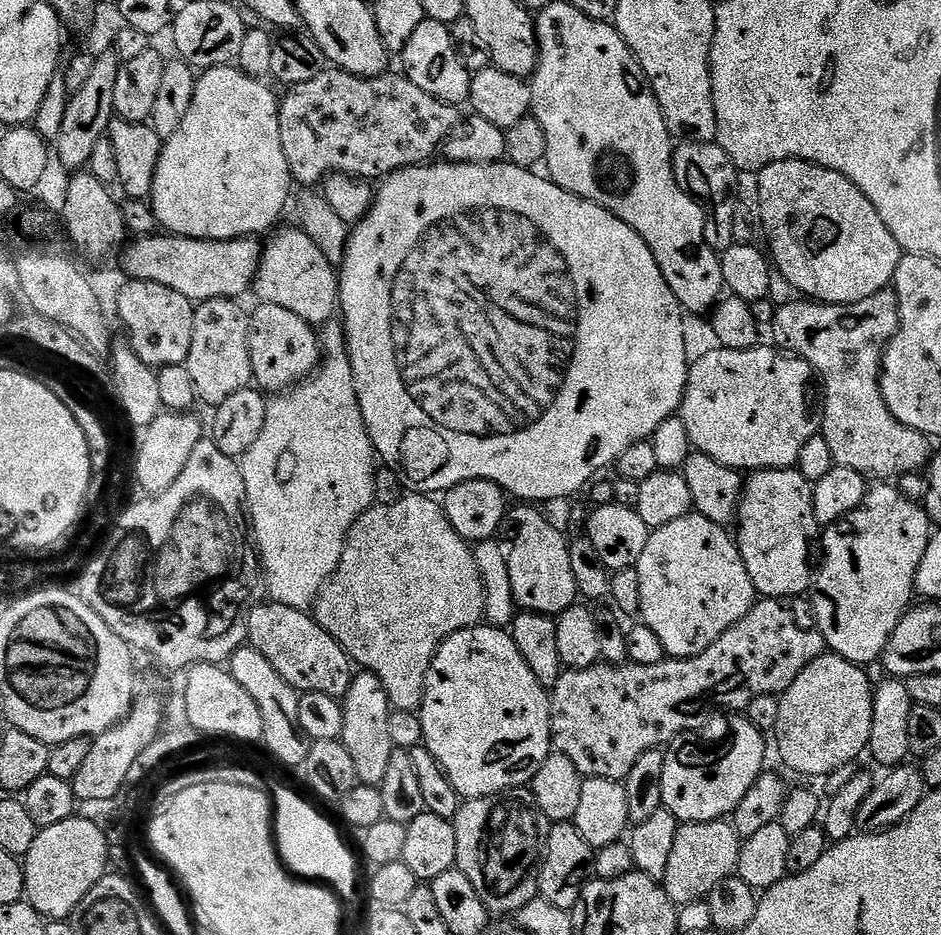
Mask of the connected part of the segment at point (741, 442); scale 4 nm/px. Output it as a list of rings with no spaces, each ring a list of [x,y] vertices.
[[[775,346],[764,347],[746,350],[713,347],[713,352],[706,353],[689,367],[688,385],[678,413],[682,422],[686,422],[695,451],[744,474],[767,468],[796,468],[802,446],[810,438],[821,435],[824,426],[824,397],[815,368]]]

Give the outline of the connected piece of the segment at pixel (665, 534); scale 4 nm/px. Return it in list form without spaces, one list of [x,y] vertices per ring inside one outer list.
[[[683,516],[667,526],[655,529],[646,542],[646,550],[642,550],[642,558],[634,565],[638,574],[638,582],[642,582],[642,606],[639,619],[666,646],[668,656],[681,660],[702,654],[734,622],[746,618],[746,614],[758,599],[756,588],[750,582],[750,574],[746,570],[746,562],[742,562],[740,548],[730,535],[728,528],[710,522],[705,516]]]

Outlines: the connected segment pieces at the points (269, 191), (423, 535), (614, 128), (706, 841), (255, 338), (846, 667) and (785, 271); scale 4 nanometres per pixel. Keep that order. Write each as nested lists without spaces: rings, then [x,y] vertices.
[[[236,66],[209,68],[199,73],[194,90],[194,102],[190,102],[190,110],[187,112],[186,118],[182,118],[182,126],[178,126],[178,130],[174,130],[174,134],[163,141],[158,158],[158,170],[154,174],[150,203],[152,213],[156,215],[157,225],[165,233],[186,238],[198,238],[199,240],[252,238],[260,234],[256,232],[266,231],[283,214],[284,207],[288,204],[288,191],[294,188],[294,181],[288,169],[286,154],[282,154],[282,138],[278,134],[278,118],[280,117],[278,96],[275,96],[266,85],[264,80],[256,80],[253,76],[241,72]]]
[[[407,495],[402,497],[401,500],[394,501],[393,504],[377,503],[356,519],[354,526],[348,532],[342,550],[342,558],[336,567],[336,573],[328,579],[327,584],[324,585],[323,590],[316,598],[314,615],[316,621],[322,626],[322,630],[326,630],[326,634],[330,634],[330,638],[334,638],[334,642],[338,642],[338,646],[342,646],[342,650],[348,655],[348,659],[352,661],[353,665],[359,666],[363,671],[374,673],[378,682],[382,682],[393,709],[416,712],[424,700],[426,674],[430,670],[432,659],[440,643],[450,634],[454,634],[463,628],[474,628],[484,620],[484,583],[482,582],[482,574],[478,570],[473,545],[461,538],[454,530],[454,526],[450,526],[443,507],[437,501],[435,504],[432,501],[435,499],[431,495]]]
[[[549,2],[545,8],[539,9],[535,21],[536,43],[540,46],[540,60],[536,63],[536,71],[530,80],[532,90],[531,115],[535,116],[537,122],[542,126],[542,131],[546,133],[544,164],[546,165],[547,175],[558,186],[562,186],[562,190],[570,190],[570,194],[578,194],[583,200],[589,200],[606,210],[610,210],[610,214],[622,218],[622,222],[626,222],[626,226],[630,226],[637,232],[642,238],[642,242],[646,242],[646,246],[650,246],[650,254],[654,254],[654,262],[658,262],[658,270],[662,270],[662,278],[666,278],[670,290],[674,290],[674,298],[678,298],[678,302],[685,313],[711,313],[726,292],[720,257],[706,242],[704,212],[698,206],[695,198],[686,194],[686,190],[682,190],[678,186],[678,178],[674,178],[674,166],[672,165],[674,137],[668,131],[668,124],[664,121],[664,115],[658,106],[658,98],[648,84],[642,66],[636,61],[634,54],[626,46],[626,42],[618,34],[616,27],[603,20],[586,18],[586,14],[582,14],[582,10],[574,10],[574,6],[570,6],[567,2],[560,2],[560,4]]]
[[[727,819],[711,820],[701,824],[681,823],[662,881],[673,904],[683,906],[703,901],[710,894],[710,890],[718,886],[718,882],[733,875],[738,866],[741,843],[742,837]]]
[[[260,304],[251,309],[248,341],[253,381],[265,393],[279,394],[311,376],[322,360],[322,340],[316,332],[317,329],[298,318],[294,310],[282,310],[282,306],[273,304]]]
[[[835,654],[819,656],[779,697],[780,709],[778,710],[778,726],[774,733],[776,744],[780,747],[780,756],[788,768],[801,772],[804,776],[820,776],[826,778],[838,766],[846,766],[859,761],[860,755],[865,755],[870,738],[872,725],[872,694],[873,681],[868,681],[868,676],[863,667],[851,664]]]
[[[783,160],[766,166],[755,177],[755,180],[756,196],[760,199],[758,220],[762,225],[763,239],[764,236],[768,239],[769,249],[767,248],[767,251],[770,253],[771,263],[774,265],[775,271],[784,275],[786,282],[790,282],[790,286],[794,286],[801,297],[819,300],[821,304],[849,304],[850,302],[862,302],[862,298],[870,298],[870,294],[883,292],[892,284],[902,255],[901,246],[894,238],[894,234],[890,234],[890,230],[886,230],[886,222],[882,222],[878,210],[874,210],[874,202],[870,202],[870,198],[866,198],[866,194],[862,194],[862,190],[858,190],[858,186],[854,186],[854,182],[850,182],[850,178],[846,178],[841,172],[811,164],[805,160]]]

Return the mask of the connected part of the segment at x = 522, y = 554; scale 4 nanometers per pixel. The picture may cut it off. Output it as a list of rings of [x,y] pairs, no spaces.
[[[516,506],[507,513],[507,527],[516,528],[512,548],[507,549],[510,566],[510,590],[514,590],[517,609],[537,612],[543,616],[559,617],[569,606],[577,603],[574,569],[570,566],[570,540],[555,528],[536,506]]]

